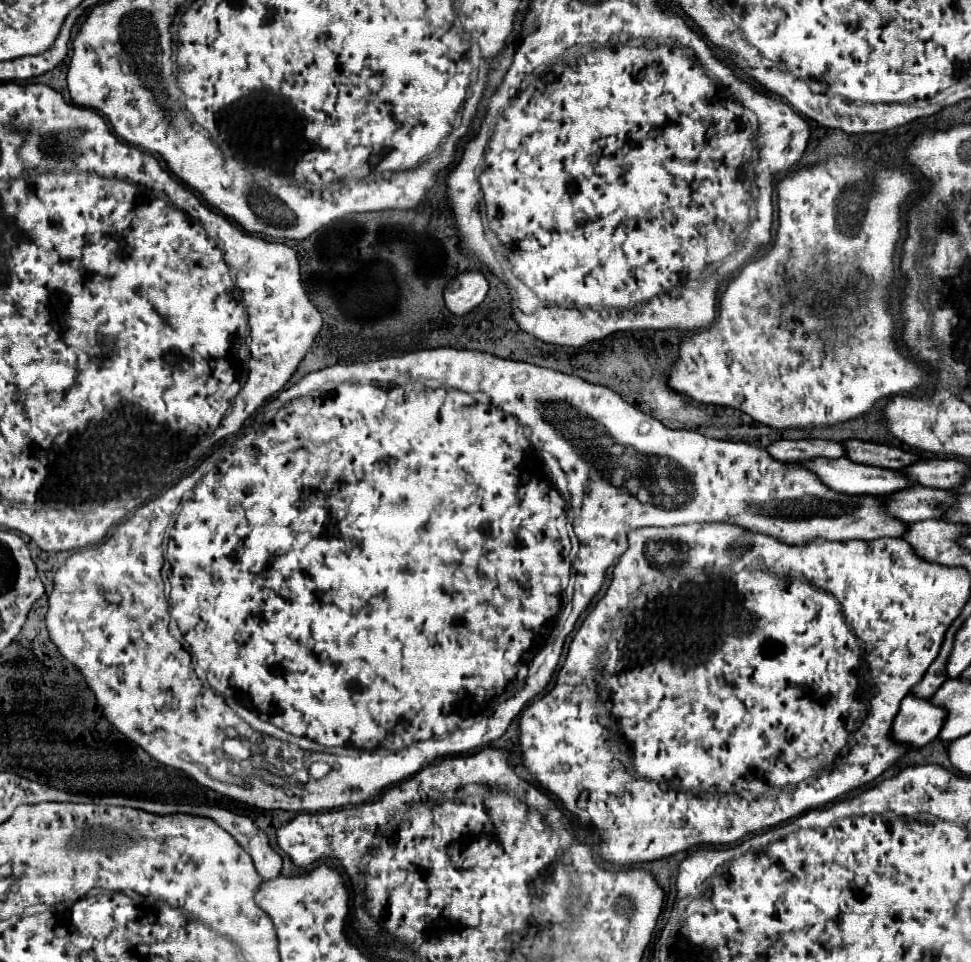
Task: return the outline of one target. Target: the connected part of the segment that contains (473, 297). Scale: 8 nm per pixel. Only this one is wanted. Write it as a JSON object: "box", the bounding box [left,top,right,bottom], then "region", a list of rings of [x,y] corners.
{"box":[444,270,488,316],"region":[[[468,270],[456,276],[444,290],[446,308],[454,316],[464,316],[472,312],[486,296],[488,282],[478,270]]]}

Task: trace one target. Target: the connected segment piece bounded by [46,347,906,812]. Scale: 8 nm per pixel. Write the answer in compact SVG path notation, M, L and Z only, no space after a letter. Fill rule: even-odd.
M451 347L416 348L416 350L408 350L408 352L396 352L396 354L384 354L382 352L382 356L372 358L372 360L364 360L364 362L360 362L359 364L336 364L332 367L310 373L295 385L282 390L276 398L270 400L268 406L252 420L250 426L244 426L236 436L226 438L220 444L220 448L216 452L212 452L196 468L194 474L190 474L190 476L186 476L182 480L176 480L168 488L162 488L162 490L156 490L156 492L158 492L156 496L150 496L150 500L146 500L144 504L132 508L128 514L114 512L116 524L108 530L104 542L100 542L100 544L96 542L96 546L90 546L90 548L72 548L72 556L56 572L54 590L50 594L50 608L48 608L48 614L46 614L46 624L48 624L50 640L58 646L58 650L62 652L62 656L68 658L82 672L82 676L88 680L88 686L94 692L94 696L98 700L98 706L102 706L102 712L108 718L108 722L112 726L116 726L134 744L138 744L140 748L144 748L154 760L158 760L160 764L184 770L198 784L202 784L202 786L206 786L210 790L216 790L216 792L220 792L224 796L230 796L234 800L248 802L248 804L254 804L254 806L266 808L266 810L292 810L292 812L316 812L316 810L326 810L326 808L340 808L340 806L348 806L348 804L368 802L380 790L384 790L384 788L388 788L388 786L392 786L396 782L402 782L402 780L414 776L416 772L420 772L420 768L428 766L436 758L468 754L476 748L478 749L486 746L486 744L490 744L492 740L498 740L508 730L508 726L512 724L512 720L522 712L522 708L526 708L526 704L532 698L536 698L548 686L548 682L550 682L550 678L552 678L552 674L556 670L556 664L558 664L558 658L560 658L560 652L562 652L568 632L574 630L576 620L590 606L592 598L596 596L596 592L604 584L606 570L612 564L616 564L616 560L628 548L628 532L634 530L634 528L642 528L642 526L674 526L674 524L688 524L688 522L726 522L726 524L742 526L744 530L750 530L750 532L762 532L762 534L772 536L772 538L776 538L776 540L780 540L780 542L784 542L788 546L802 546L802 544L808 544L814 538L824 538L824 540L852 540L852 538L856 538L856 540L876 540L876 538L882 538L882 536L902 536L902 532L906 532L906 526L900 520L894 520L894 518L886 516L886 512L882 508L882 502L876 496L850 496L850 494L842 494L842 492L832 492L830 488L822 486L822 482L816 480L816 476L810 470L806 470L806 468L802 468L798 464L776 462L772 456L768 456L768 452L764 448L750 446L750 444L744 444L744 442L728 442L728 440L706 438L706 436L702 436L702 434L698 434L694 430L672 430L672 428L666 428L660 420L652 418L650 414L646 414L646 412L634 408L630 404L626 404L616 392L612 392L606 386L590 384L590 382L586 382L582 378L568 376L568 374L562 374L562 372L556 372L556 370L548 370L548 368L540 368L540 366L534 366L534 364L504 360L504 358L498 358L498 356L492 356L492 354L484 354L484 352L470 352L470 350ZM524 426L530 430L530 436L524 432ZM542 450L550 452L560 462L560 466L551 455L546 455L546 452L544 455ZM569 616L572 618L572 624L564 626ZM170 619L176 621L180 632L184 634L185 650L182 648L182 644L168 632L168 622L170 622ZM544 650L546 650L546 658L544 658L542 666L538 668L538 672L530 674L530 666L534 664L534 658L540 652L544 652ZM305 756L308 757L309 761L322 761L330 764L330 772L324 778L320 778L320 780L310 780L308 784L302 784L302 782L294 784L294 782L288 782L286 778L276 778L277 776L270 774L268 770L260 770L259 768L254 768L257 771L255 775L251 776L252 768L248 768L248 760L250 760L252 766L270 764L272 769L274 767L274 770L282 772L284 776L292 776L287 775L288 770L286 770L287 768L284 765L291 760L303 762Z

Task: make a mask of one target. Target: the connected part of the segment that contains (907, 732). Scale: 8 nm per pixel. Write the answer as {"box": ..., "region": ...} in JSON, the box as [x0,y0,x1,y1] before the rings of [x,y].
{"box":[890,696,946,750],"region":[[[906,696],[900,704],[900,710],[894,718],[894,726],[890,736],[898,744],[906,744],[908,748],[916,750],[932,742],[946,718],[946,710],[930,704],[928,700]]]}

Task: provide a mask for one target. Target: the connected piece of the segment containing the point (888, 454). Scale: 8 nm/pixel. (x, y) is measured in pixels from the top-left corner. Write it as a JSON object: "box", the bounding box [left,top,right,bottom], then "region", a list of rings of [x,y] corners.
{"box":[842,440,920,470],"region":[[[844,440],[842,446],[844,446],[848,460],[858,462],[858,464],[866,464],[866,466],[900,470],[900,468],[920,460],[920,456],[916,456],[912,452],[904,452],[894,446],[874,444],[874,442],[864,442],[864,440]]]}

